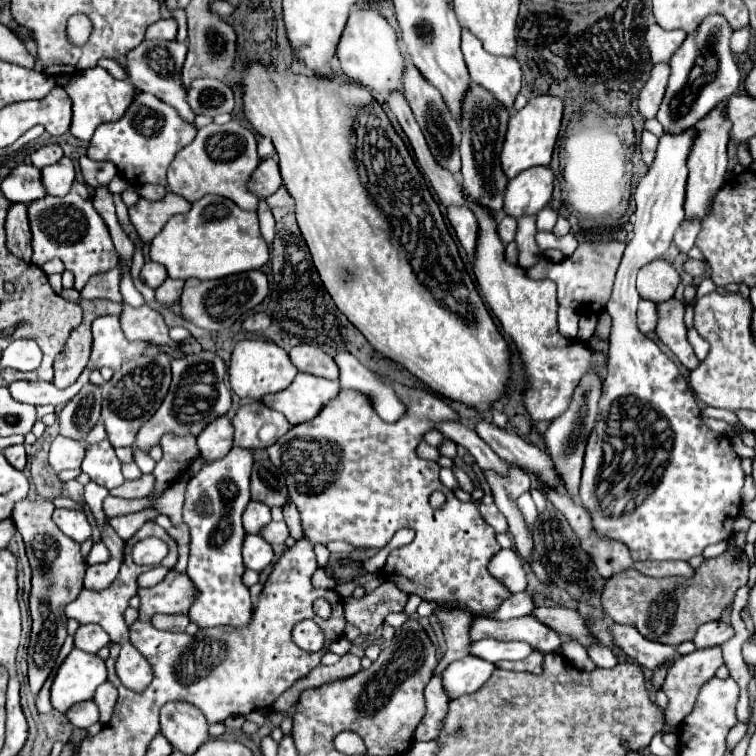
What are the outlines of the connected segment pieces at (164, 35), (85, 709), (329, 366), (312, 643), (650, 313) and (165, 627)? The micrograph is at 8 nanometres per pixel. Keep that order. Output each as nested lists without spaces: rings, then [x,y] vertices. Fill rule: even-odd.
[[[172,17],[156,21],[154,25],[148,27],[146,39],[168,39],[168,41],[176,39],[176,21]]]
[[[88,699],[88,701],[84,701],[84,703],[76,703],[76,705],[68,711],[66,717],[68,717],[68,721],[70,721],[74,727],[88,729],[90,725],[98,723],[100,713],[98,713],[98,705],[96,705],[92,699]]]
[[[296,345],[288,353],[292,363],[298,367],[298,371],[318,375],[318,377],[328,377],[328,379],[338,379],[338,365],[330,355],[326,355],[322,349],[316,349],[312,345]]]
[[[300,621],[292,631],[294,643],[304,651],[320,651],[324,647],[324,635],[314,621]]]
[[[642,299],[638,303],[638,329],[642,333],[650,333],[656,329],[656,321],[658,321],[658,313],[656,313],[656,305],[652,301]]]
[[[178,613],[178,615],[154,615],[152,623],[162,631],[186,631],[186,625],[190,623],[190,619],[184,613]]]

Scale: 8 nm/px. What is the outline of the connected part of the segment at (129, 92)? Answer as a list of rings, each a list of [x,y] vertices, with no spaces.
[[[92,67],[92,69],[80,71],[80,73],[76,73],[72,77],[72,81],[66,87],[66,93],[70,95],[72,105],[74,105],[74,109],[72,109],[74,117],[72,117],[70,133],[76,135],[82,141],[90,141],[90,137],[96,131],[98,125],[108,123],[108,121],[118,121],[126,113],[128,105],[134,101],[136,93],[138,93],[138,89],[132,83],[128,83],[128,81],[114,79],[102,67]]]

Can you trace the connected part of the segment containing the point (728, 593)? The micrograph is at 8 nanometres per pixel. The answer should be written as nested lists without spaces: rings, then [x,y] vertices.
[[[722,553],[716,559],[704,559],[700,567],[694,569],[694,577],[664,577],[654,579],[642,575],[636,569],[624,569],[606,581],[600,595],[604,613],[620,625],[636,627],[650,641],[680,645],[682,641],[692,641],[696,629],[702,623],[720,619],[722,611],[734,601],[734,593],[740,585],[748,581],[749,560],[746,555],[732,557],[732,553]]]

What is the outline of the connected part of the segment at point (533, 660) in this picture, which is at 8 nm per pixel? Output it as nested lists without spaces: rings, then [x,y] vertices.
[[[532,653],[530,657],[522,661],[498,661],[494,663],[498,669],[510,669],[510,671],[530,671],[534,675],[540,675],[543,672],[543,661],[540,653]]]

